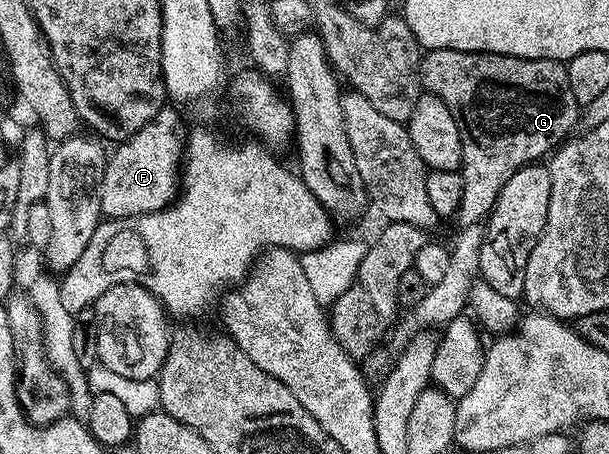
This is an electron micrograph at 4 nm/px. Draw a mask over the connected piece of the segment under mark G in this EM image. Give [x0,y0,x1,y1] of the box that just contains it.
[420,48,582,229]

